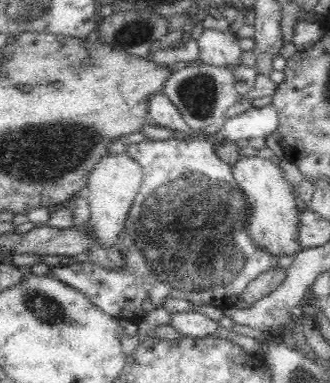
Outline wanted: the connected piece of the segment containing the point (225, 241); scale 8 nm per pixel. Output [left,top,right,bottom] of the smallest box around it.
[48,104,279,322]

